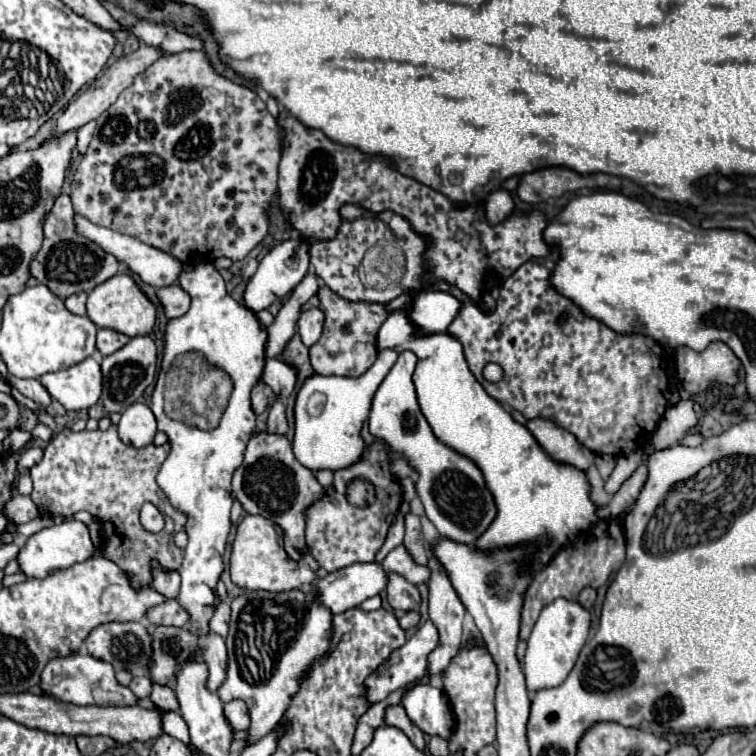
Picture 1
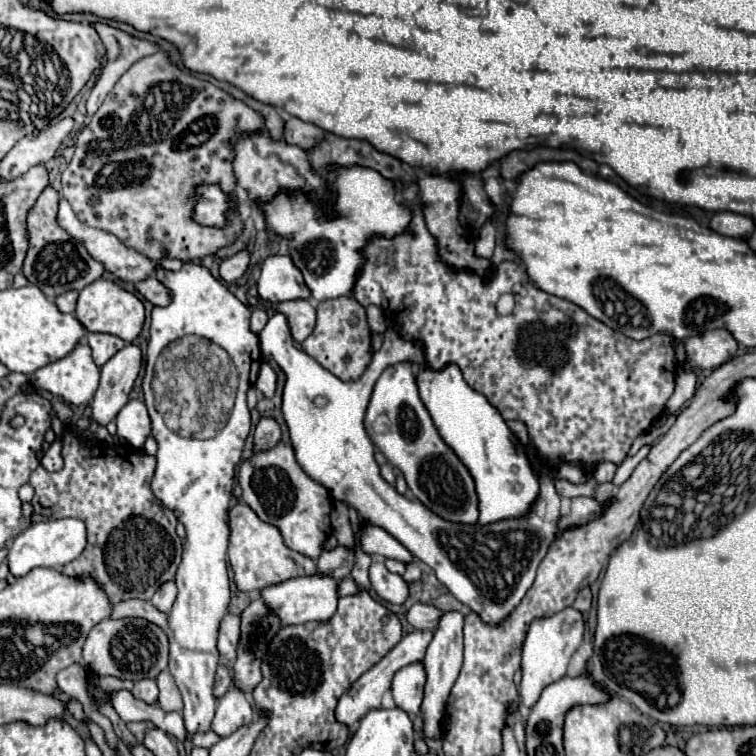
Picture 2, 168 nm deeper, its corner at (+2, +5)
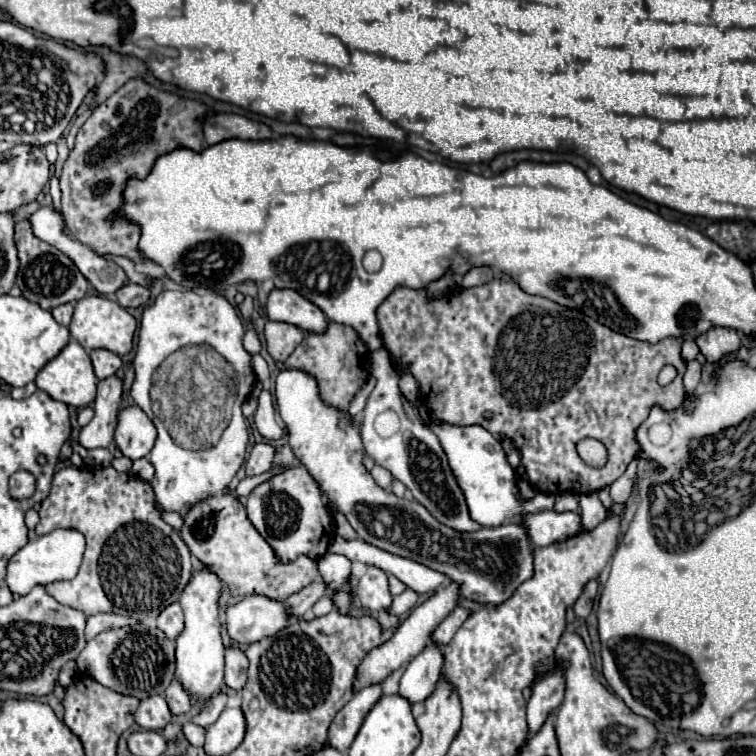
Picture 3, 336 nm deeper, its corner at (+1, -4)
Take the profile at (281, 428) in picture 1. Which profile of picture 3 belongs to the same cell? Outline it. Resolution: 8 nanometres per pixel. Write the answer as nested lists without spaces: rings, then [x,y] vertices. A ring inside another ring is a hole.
[[[266,442],[254,444],[246,460],[246,476],[258,476],[258,474],[268,472],[272,468],[272,460],[274,460],[274,446]]]

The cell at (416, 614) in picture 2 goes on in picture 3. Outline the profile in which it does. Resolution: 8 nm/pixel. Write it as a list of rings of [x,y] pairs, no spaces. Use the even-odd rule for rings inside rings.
[[[454,608],[434,630],[434,634],[430,636],[432,642],[438,642],[438,646],[446,646],[450,642],[450,638],[454,638],[456,630],[462,626],[462,622],[470,616],[470,610],[466,608]]]

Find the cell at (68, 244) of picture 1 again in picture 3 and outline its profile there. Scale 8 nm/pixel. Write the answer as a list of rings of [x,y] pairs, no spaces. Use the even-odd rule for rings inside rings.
[[[30,220],[16,222],[16,246],[18,246],[18,258],[20,258],[20,270],[16,284],[20,286],[24,298],[30,302],[36,302],[44,310],[52,310],[60,304],[68,304],[74,300],[80,300],[86,296],[86,290],[90,282],[82,278],[82,272],[62,254],[58,248],[34,238],[34,232],[30,230]]]

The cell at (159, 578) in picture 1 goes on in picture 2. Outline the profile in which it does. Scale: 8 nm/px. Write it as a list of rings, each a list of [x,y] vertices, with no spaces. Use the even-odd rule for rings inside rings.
[[[169,581],[169,583],[161,585],[161,589],[153,595],[151,603],[153,603],[159,611],[169,613],[169,611],[171,611],[171,607],[173,607],[173,603],[175,603],[175,597],[177,597],[177,587],[175,587],[175,581]]]

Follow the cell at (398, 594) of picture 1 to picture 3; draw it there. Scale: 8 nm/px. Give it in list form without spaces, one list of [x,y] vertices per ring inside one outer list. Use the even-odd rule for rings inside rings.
[[[368,566],[366,574],[360,578],[356,588],[356,598],[366,610],[382,610],[390,608],[392,594],[388,588],[388,576],[380,568]]]

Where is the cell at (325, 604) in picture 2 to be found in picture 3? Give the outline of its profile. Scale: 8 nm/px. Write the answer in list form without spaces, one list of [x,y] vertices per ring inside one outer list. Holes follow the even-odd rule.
[[[246,596],[226,612],[226,630],[234,644],[252,644],[274,636],[296,620],[284,602],[266,596]]]

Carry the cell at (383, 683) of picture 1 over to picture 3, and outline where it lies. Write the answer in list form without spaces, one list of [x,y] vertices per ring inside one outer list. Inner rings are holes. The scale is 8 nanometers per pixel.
[[[382,684],[366,686],[354,694],[354,698],[336,714],[332,726],[330,726],[330,746],[340,750],[342,754],[348,752],[352,740],[356,738],[362,718],[370,712],[370,706],[382,698]]]

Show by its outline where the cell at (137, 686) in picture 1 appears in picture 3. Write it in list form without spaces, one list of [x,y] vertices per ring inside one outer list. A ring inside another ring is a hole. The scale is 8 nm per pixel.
[[[150,696],[140,700],[140,706],[134,716],[136,716],[136,724],[144,730],[162,730],[172,718],[168,704],[162,696]]]

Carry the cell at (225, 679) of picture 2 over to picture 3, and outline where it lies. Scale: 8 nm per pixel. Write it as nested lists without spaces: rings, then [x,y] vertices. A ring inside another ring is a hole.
[[[218,694],[218,696],[214,696],[214,698],[210,698],[208,702],[206,702],[206,706],[202,708],[202,712],[192,720],[192,722],[196,722],[196,724],[200,724],[200,726],[204,726],[204,728],[208,728],[210,724],[214,724],[216,720],[218,720],[218,716],[222,714],[222,710],[226,708],[226,694]]]

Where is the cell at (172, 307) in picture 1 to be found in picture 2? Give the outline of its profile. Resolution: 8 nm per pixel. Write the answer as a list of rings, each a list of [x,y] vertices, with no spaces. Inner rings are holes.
[[[147,277],[139,283],[135,283],[135,289],[153,305],[167,305],[169,303],[169,291],[155,279],[155,277]]]

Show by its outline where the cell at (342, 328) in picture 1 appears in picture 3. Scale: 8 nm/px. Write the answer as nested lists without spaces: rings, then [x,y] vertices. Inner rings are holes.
[[[328,322],[328,328],[322,334],[308,332],[284,366],[312,374],[318,380],[322,400],[340,410],[348,410],[354,394],[366,384],[366,378],[370,378],[370,354],[366,346],[352,326],[342,326],[338,322]]]

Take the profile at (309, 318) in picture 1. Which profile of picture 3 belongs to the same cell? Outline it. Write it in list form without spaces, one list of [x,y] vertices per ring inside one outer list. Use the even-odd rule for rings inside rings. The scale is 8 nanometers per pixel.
[[[266,322],[266,344],[268,344],[268,352],[274,360],[284,362],[298,346],[298,342],[302,342],[304,338],[304,330],[298,330],[298,326],[294,324],[286,324],[286,322]]]

